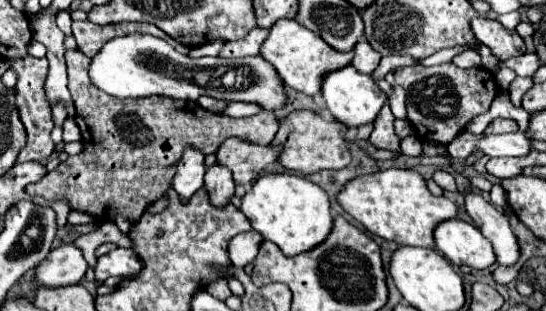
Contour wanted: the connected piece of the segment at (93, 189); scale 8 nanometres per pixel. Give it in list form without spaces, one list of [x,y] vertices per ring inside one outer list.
[[[66,51],[66,63],[68,89],[76,105],[74,119],[82,131],[84,149],[82,153],[74,155],[72,161],[64,161],[52,173],[46,173],[42,181],[26,187],[26,193],[30,197],[42,197],[46,201],[66,199],[70,203],[70,209],[88,213],[96,219],[112,221],[122,215],[128,221],[136,221],[150,207],[150,203],[158,201],[172,185],[176,165],[186,145],[194,145],[208,155],[214,153],[228,137],[240,137],[252,143],[270,145],[278,131],[278,119],[270,111],[234,119],[224,113],[210,111],[196,115],[196,103],[184,99],[116,99],[90,85],[90,57],[86,57],[82,51]]]

